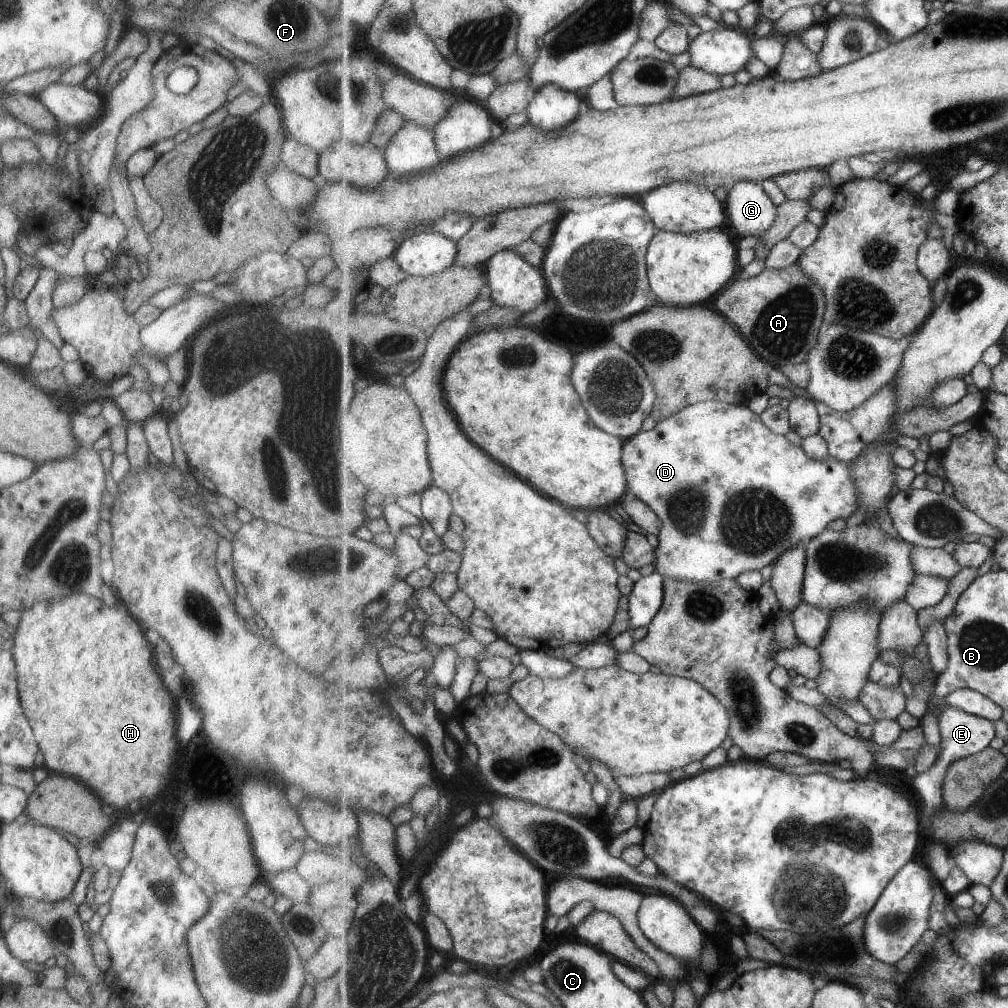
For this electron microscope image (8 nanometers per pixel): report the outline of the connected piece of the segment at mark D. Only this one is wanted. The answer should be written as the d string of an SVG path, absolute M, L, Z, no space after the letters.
M713 400L689 405L677 414L658 422L653 430L641 430L635 436L626 439L622 450L622 461L626 468L629 495L651 505L664 522L658 536L659 545L656 548L656 569L664 579L679 578L679 580L717 583L723 579L736 579L743 572L761 570L777 562L779 556L791 550L793 546L806 545L814 536L829 528L829 524L834 521L850 518L859 508L859 494L857 494L857 484L851 476L851 468L853 468L851 463L833 457L817 460L809 456L802 446L793 444L787 436L769 430L762 421L762 416L753 412L751 407L745 404L734 405Z

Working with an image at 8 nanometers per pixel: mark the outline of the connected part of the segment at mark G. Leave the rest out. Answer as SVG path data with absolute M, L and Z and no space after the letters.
M741 181L733 185L725 200L731 225L741 240L765 234L777 220L778 206L767 196L767 190L755 181Z

